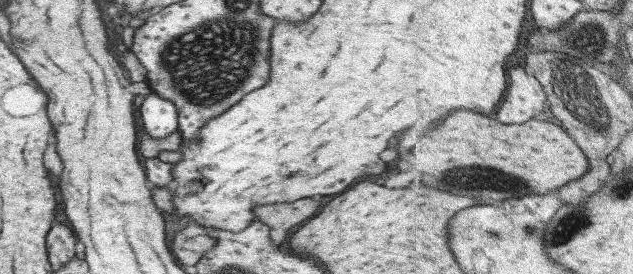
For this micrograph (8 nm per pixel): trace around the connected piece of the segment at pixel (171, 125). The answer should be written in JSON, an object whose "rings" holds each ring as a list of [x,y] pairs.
{"rings":[[[153,92],[145,95],[139,106],[141,122],[147,135],[158,139],[178,128],[175,105]]]}

